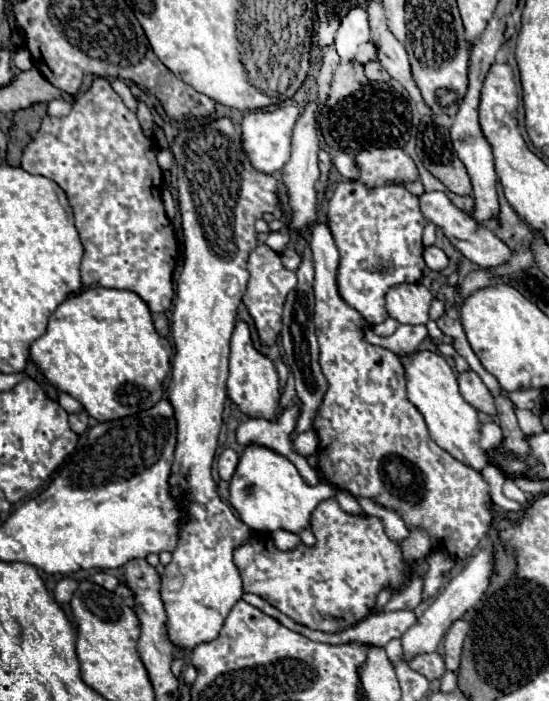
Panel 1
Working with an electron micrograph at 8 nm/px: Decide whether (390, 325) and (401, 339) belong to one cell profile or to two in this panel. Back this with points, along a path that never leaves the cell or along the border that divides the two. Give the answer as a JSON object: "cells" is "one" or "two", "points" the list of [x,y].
{"cells":"two","points":[[371,328],[374,331],[374,334],[376,334],[376,336],[388,337],[392,336],[392,334],[396,332],[399,324]]}

